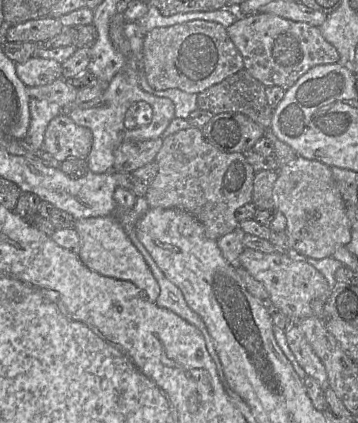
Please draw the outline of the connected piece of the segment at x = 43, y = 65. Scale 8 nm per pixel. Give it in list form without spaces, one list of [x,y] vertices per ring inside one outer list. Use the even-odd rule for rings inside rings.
[[[33,57],[17,63],[16,73],[28,88],[45,86],[61,78],[62,64],[53,59]]]

